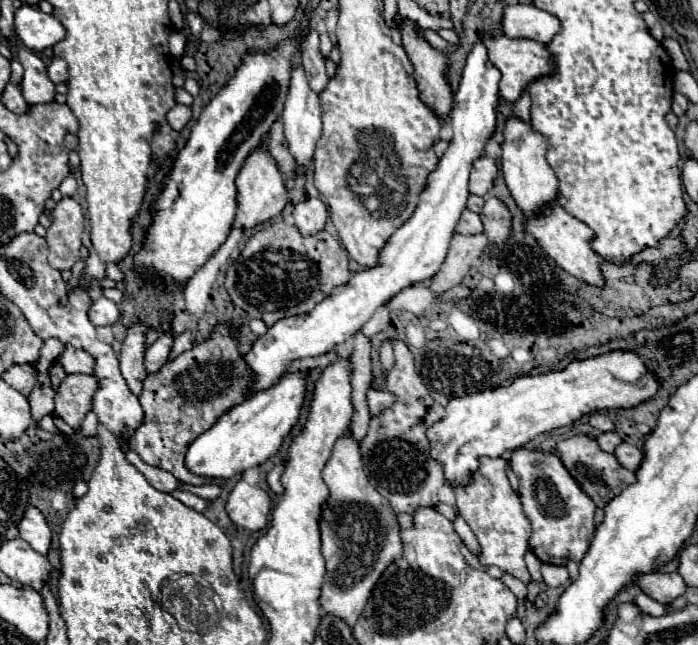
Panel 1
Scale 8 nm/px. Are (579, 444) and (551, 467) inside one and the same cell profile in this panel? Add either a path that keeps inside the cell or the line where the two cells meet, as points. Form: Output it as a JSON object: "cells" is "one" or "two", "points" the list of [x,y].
{"cells":"two","points":[[556,452],[560,456],[561,462],[568,469],[569,474],[573,475],[573,478],[580,483],[580,487],[585,491]]}

